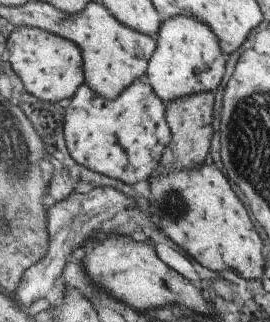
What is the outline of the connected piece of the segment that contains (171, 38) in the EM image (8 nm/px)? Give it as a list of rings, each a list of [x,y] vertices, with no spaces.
[[[175,16],[161,21],[154,41],[155,47],[147,60],[143,80],[150,85],[151,91],[164,103],[164,106],[174,99],[205,93],[206,91],[212,92],[224,81],[226,55],[220,50],[214,33],[207,25],[190,17]]]

